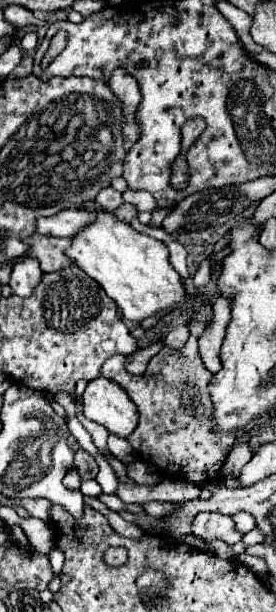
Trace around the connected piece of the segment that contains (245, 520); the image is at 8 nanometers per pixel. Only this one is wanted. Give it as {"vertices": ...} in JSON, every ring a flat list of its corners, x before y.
{"vertices":[[239,511,239,513,235,513,235,515,233,515,233,521,235,521,235,525,237,525,237,531,239,531,241,535,245,535,245,533,249,533,251,529,255,529,255,527,257,527,257,523,255,523,255,517,253,517,251,513,245,513,245,511]]}

